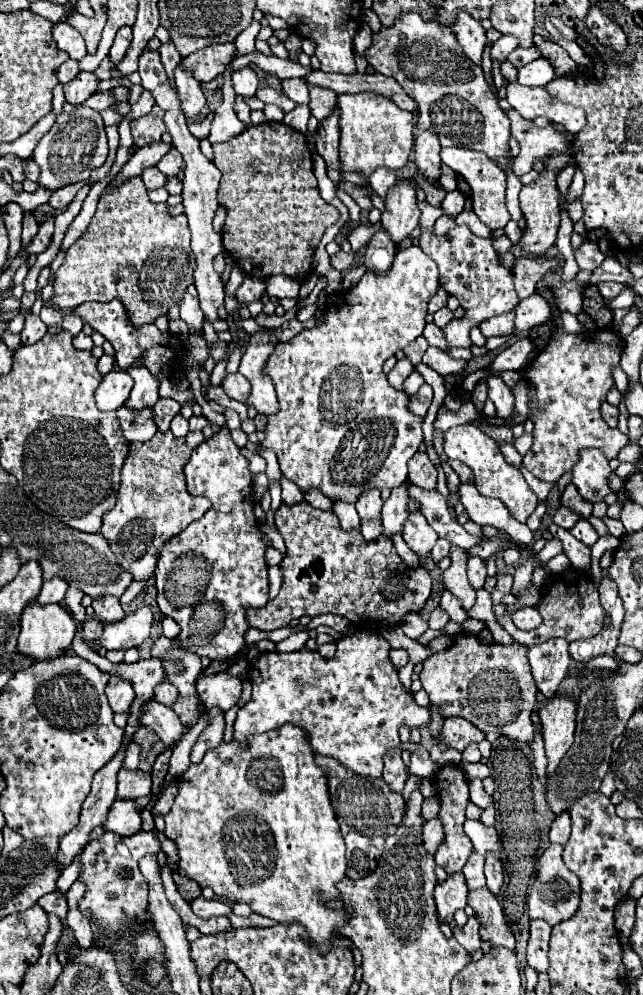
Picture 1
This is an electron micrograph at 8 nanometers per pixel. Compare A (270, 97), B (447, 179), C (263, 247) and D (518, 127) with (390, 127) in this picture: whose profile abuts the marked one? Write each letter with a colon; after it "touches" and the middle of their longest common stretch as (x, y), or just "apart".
A: apart
B: apart
C: apart
D: apart

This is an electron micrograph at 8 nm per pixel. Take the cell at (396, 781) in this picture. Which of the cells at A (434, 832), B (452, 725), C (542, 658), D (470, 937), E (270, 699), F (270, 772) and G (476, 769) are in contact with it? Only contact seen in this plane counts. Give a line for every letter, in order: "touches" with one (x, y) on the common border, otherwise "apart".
A: apart
B: apart
C: apart
D: apart
E: touches (383, 759)
F: apart
G: apart

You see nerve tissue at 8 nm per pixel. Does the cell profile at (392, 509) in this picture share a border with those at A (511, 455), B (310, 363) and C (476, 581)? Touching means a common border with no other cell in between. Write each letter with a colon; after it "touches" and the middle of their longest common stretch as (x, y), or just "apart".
A: apart
B: touches (398, 486)
C: apart

